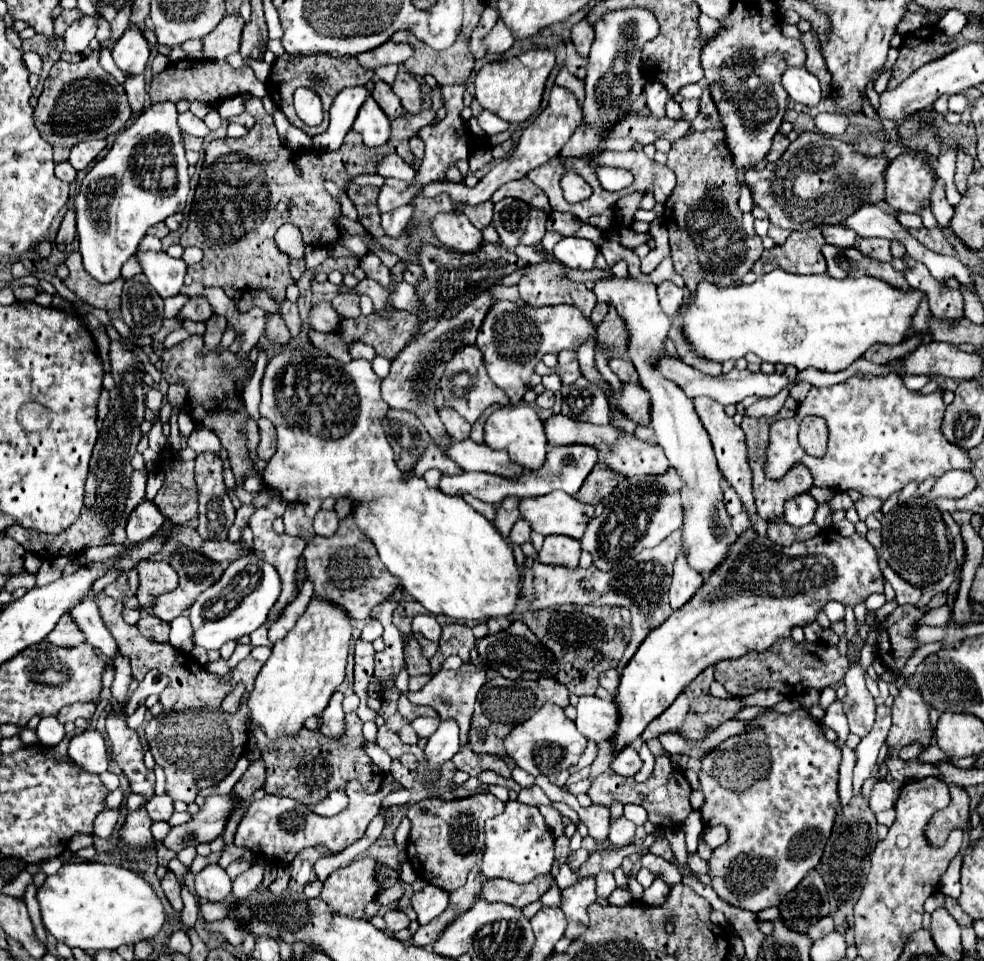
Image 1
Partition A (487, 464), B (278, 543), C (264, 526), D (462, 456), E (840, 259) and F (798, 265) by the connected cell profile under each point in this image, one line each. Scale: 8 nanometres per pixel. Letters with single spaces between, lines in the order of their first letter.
A D
B C
E
F

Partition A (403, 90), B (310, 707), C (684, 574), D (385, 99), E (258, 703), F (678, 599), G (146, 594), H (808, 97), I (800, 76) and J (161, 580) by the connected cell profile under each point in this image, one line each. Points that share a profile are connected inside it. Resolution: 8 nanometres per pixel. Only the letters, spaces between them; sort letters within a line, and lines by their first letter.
A
B E
C F
D
G J
H I

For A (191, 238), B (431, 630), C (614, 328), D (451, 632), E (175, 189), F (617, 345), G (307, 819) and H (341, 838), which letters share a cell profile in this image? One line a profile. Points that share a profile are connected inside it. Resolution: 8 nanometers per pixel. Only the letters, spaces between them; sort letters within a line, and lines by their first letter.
A
B
C F
D
E
G H

